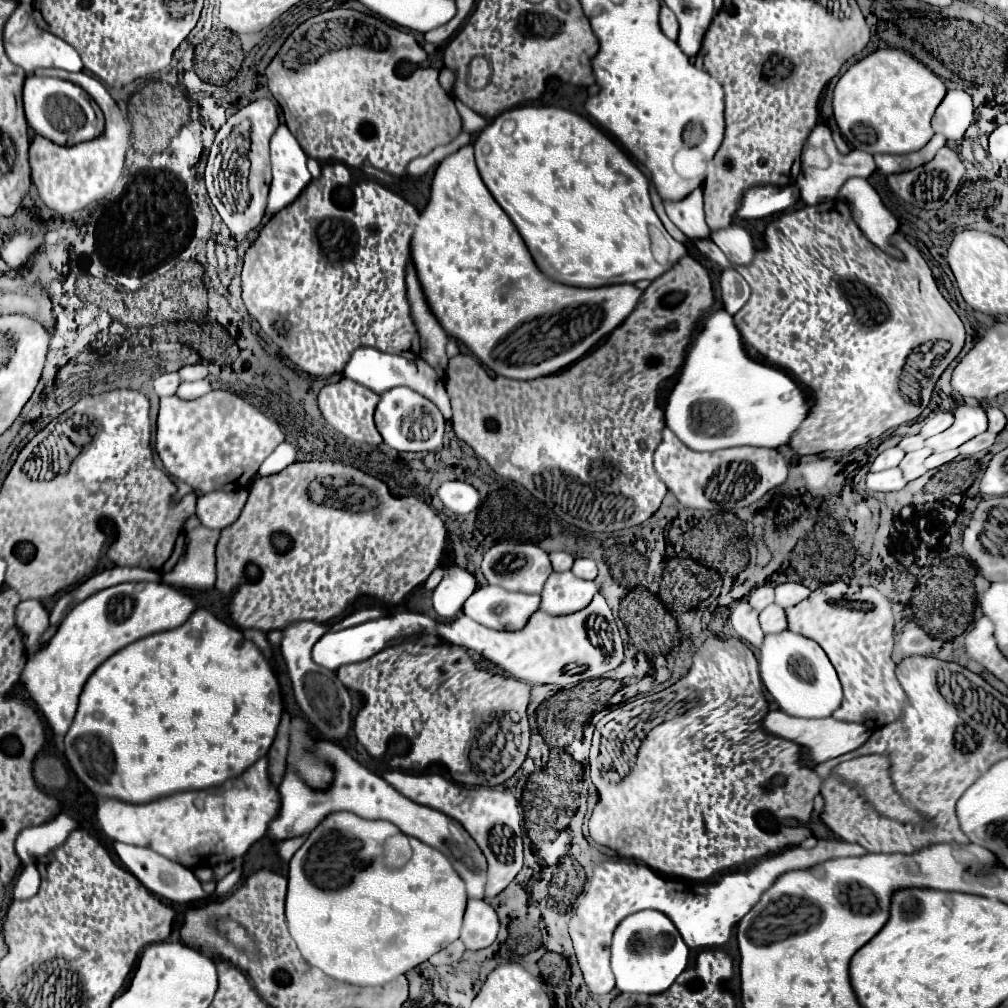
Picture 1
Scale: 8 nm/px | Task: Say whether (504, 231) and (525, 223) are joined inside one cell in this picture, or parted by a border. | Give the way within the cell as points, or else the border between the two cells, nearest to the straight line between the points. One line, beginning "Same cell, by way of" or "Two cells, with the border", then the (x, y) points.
Two cells, with the border (491, 194), (497, 201), (497, 204), (505, 211), (505, 214), (509, 216), (515, 228), (517, 228), (517, 232), (521, 235), (535, 262)

